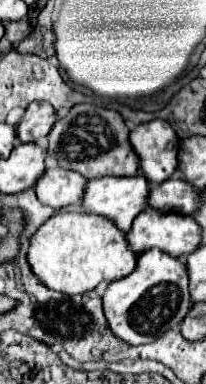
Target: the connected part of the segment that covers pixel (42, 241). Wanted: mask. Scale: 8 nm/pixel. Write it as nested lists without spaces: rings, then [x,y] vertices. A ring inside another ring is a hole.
[[[56,213],[32,237],[32,245],[30,245],[30,251],[28,251],[28,261],[30,261],[32,271],[38,275],[38,279],[42,279],[46,283],[46,287],[50,287],[54,291],[62,291],[66,295],[86,293],[86,291],[96,289],[102,281],[122,279],[122,277],[130,275],[130,271],[134,271],[138,253],[134,253],[128,247],[126,235],[128,233],[118,229],[118,225],[112,219],[106,219],[102,215],[94,215],[94,213]]]

